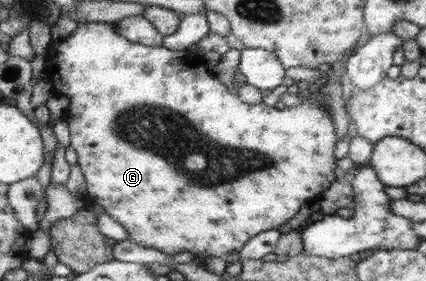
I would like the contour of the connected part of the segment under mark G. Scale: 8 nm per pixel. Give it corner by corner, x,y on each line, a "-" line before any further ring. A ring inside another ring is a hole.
100,22
78,23
74,31
63,40
56,41
50,45
45,52
46,58
46,78
51,82
53,94
64,95
69,100
69,106
63,111
62,119
67,123
70,135
70,146
77,155
76,166
80,168
85,182
85,193
87,204
97,204
105,210
105,214
110,216
117,224
121,224
127,232
126,240
138,246
148,247
167,256
187,252
192,256
191,262
203,262
207,258
217,258
223,254
239,253
243,244
265,230
277,229
279,224
287,222
291,216
297,214
301,204
305,200
311,200
313,196
321,194
329,188
333,182
333,146
338,140
334,132
334,123
327,118
328,112
323,105
323,94
309,94
309,96
299,105
285,107
283,110
275,110
273,107
259,104
245,104
227,88
223,82
213,78
197,55
191,56
191,52
175,52
163,45
145,46
138,43
131,43
119,36
111,24
-
207,144
219,144
213,146
213,150
205,150

